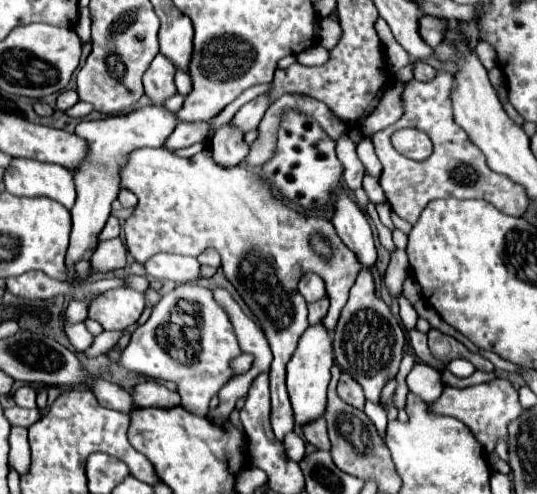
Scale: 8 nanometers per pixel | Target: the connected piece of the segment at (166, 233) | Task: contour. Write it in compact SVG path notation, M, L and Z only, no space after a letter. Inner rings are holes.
M144 147L126 157L120 177L120 187L132 191L138 197L138 211L144 211L144 223L138 223L138 211L134 211L122 225L126 247L138 263L146 263L156 253L188 253L190 257L198 257L208 247L220 253L226 279L258 317L274 353L270 367L272 431L280 441L290 429L294 429L292 405L286 393L286 363L294 355L298 339L308 329L308 305L298 293L298 281L304 273L324 273L330 300L324 326L333 334L348 301L348 289L354 285L362 263L342 243L328 219L300 215L286 203L278 201L272 195L272 187L256 173L240 165L222 167L212 155L198 153L184 159L164 147ZM140 151L150 151L150 155L140 155ZM140 161L148 165L140 169ZM316 231L324 233L332 243L332 261L322 261L312 253L308 239Z

